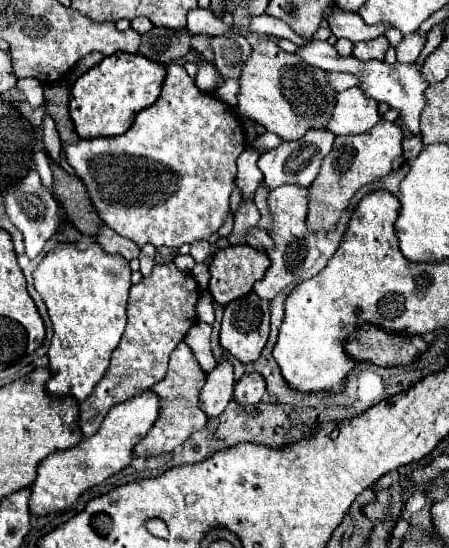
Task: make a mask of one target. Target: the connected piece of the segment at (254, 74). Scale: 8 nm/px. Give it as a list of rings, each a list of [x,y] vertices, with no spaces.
[[[257,40],[251,58],[239,76],[237,104],[241,114],[253,118],[283,140],[297,140],[309,128],[325,128],[335,108],[335,92],[329,88],[325,72],[305,64],[297,54],[283,52],[271,40]]]

